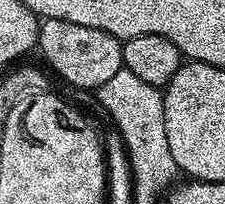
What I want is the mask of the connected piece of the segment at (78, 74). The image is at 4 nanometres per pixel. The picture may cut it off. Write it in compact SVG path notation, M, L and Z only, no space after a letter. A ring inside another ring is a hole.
M43 19L39 24L37 51L71 87L98 89L109 77L124 68L123 44L116 35L105 33L105 29L93 29L89 25L73 25L73 21Z

